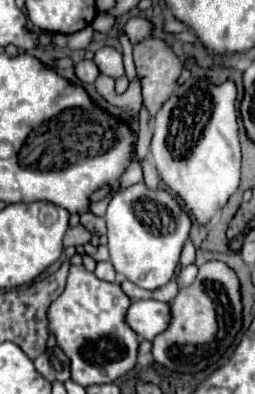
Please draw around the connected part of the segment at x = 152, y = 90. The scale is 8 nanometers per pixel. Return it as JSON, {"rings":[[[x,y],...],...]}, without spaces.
{"rings":[[[155,37],[137,43],[133,47],[133,59],[137,65],[137,75],[143,83],[143,103],[151,117],[155,117],[161,103],[165,103],[177,87],[183,63],[167,41]]]}

